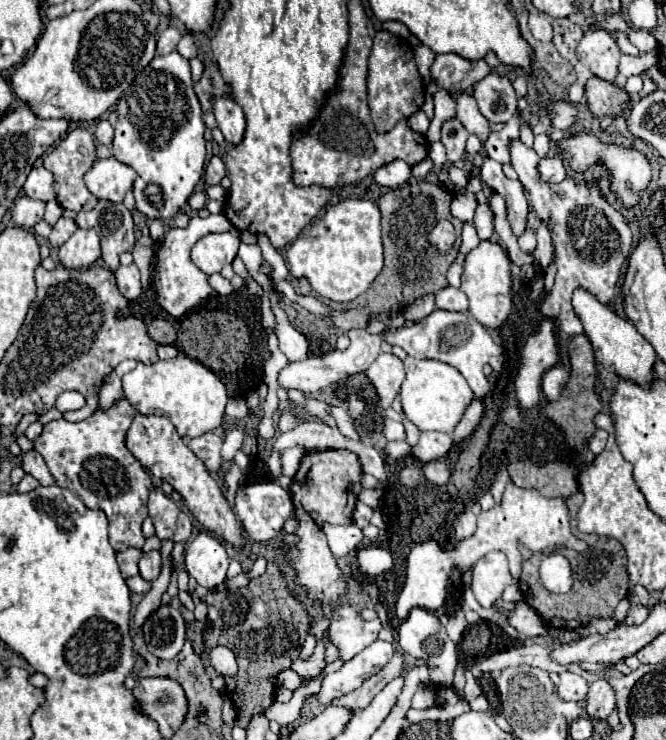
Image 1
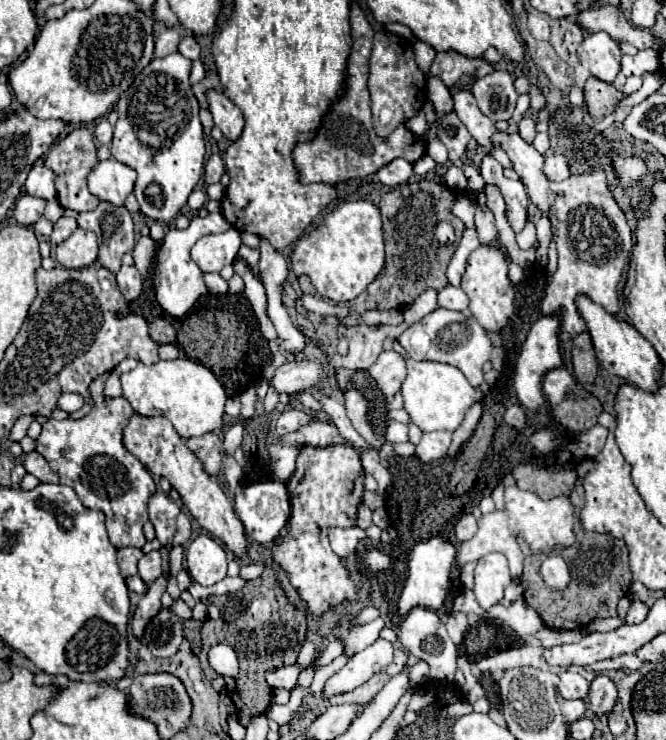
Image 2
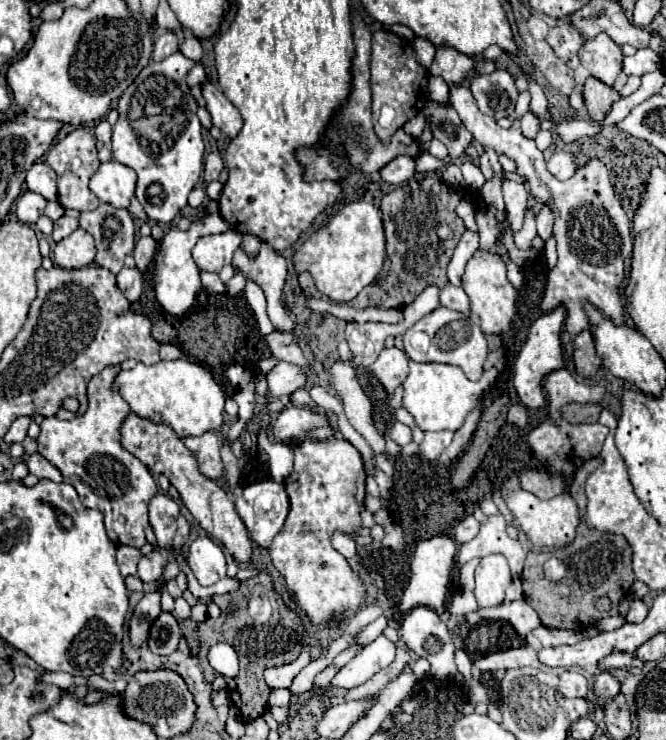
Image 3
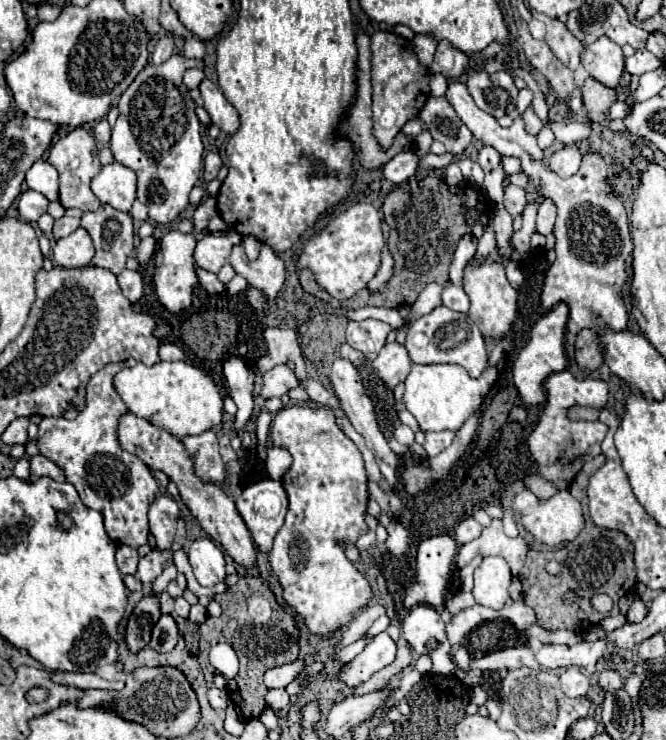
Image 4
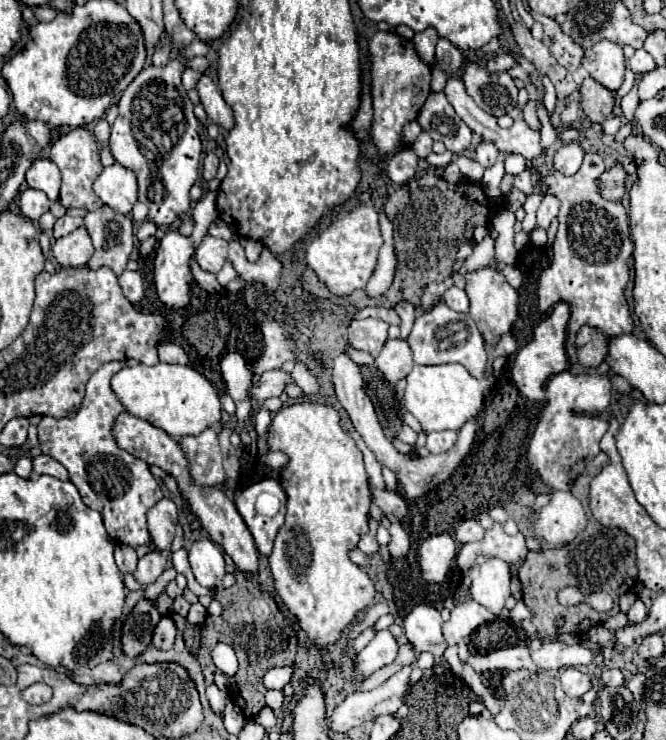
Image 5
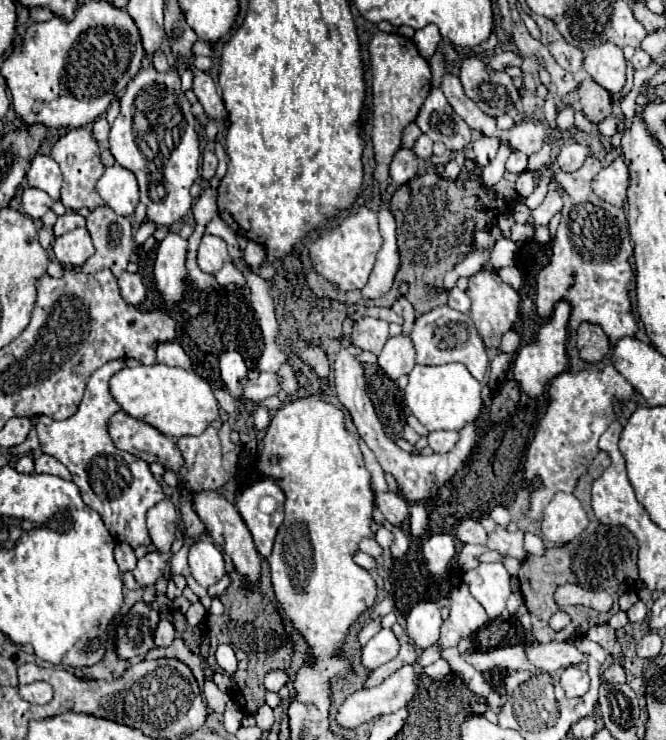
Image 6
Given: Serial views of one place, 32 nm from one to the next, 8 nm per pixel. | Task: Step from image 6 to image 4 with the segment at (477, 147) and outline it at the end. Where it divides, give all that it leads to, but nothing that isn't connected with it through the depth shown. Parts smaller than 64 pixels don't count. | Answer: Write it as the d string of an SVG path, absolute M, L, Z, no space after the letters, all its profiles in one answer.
M484 146L484 148L478 152L478 164L482 166L484 172L490 172L490 170L498 168L498 164L500 164L500 154L498 154L494 148Z

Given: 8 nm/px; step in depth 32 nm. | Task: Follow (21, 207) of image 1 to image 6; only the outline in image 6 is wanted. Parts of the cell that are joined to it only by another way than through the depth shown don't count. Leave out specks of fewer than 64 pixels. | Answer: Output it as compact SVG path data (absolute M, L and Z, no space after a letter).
M26 188L22 192L22 212L32 220L40 220L40 216L46 214L50 206L52 206L52 198L46 192L38 188Z

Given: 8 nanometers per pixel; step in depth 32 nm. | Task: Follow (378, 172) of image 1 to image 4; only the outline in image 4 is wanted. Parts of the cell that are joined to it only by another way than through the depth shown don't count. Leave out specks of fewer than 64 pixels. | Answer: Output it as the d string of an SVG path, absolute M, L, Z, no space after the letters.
M402 152L402 154L394 156L388 164L384 164L382 174L388 182L402 184L414 176L416 168L418 168L418 156L412 152Z

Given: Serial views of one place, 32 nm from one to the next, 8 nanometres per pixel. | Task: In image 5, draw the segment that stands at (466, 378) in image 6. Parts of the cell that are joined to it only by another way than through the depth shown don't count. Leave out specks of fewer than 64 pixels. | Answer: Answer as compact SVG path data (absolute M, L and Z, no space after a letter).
M440 364L440 366L414 366L406 378L404 406L418 418L424 432L460 430L472 416L480 412L485 393L495 383L492 371L482 379L472 378L462 364Z

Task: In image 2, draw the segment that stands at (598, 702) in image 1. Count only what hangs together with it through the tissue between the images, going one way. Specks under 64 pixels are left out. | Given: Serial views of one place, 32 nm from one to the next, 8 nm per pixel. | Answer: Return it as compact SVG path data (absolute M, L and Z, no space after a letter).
M598 676L590 684L588 692L588 710L594 716L606 716L616 704L616 686L608 676Z

